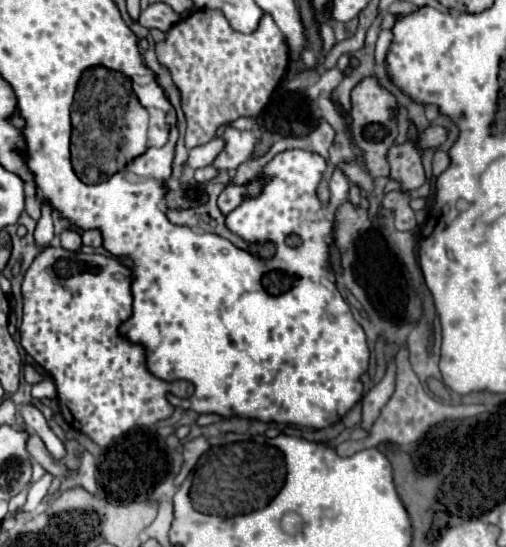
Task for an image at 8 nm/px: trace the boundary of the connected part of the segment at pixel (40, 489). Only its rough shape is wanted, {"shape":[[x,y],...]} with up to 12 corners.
{"shape":[[50,476],[28,484],[26,510],[36,512],[48,492]]}

